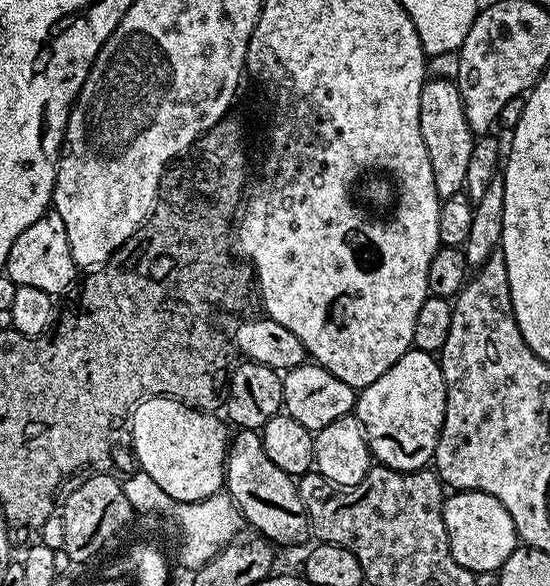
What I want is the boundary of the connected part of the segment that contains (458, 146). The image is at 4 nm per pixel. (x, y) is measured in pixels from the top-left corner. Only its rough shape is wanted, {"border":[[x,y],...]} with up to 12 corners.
{"border":[[425,80],[422,143],[441,199],[464,192],[474,134],[455,80]]}

